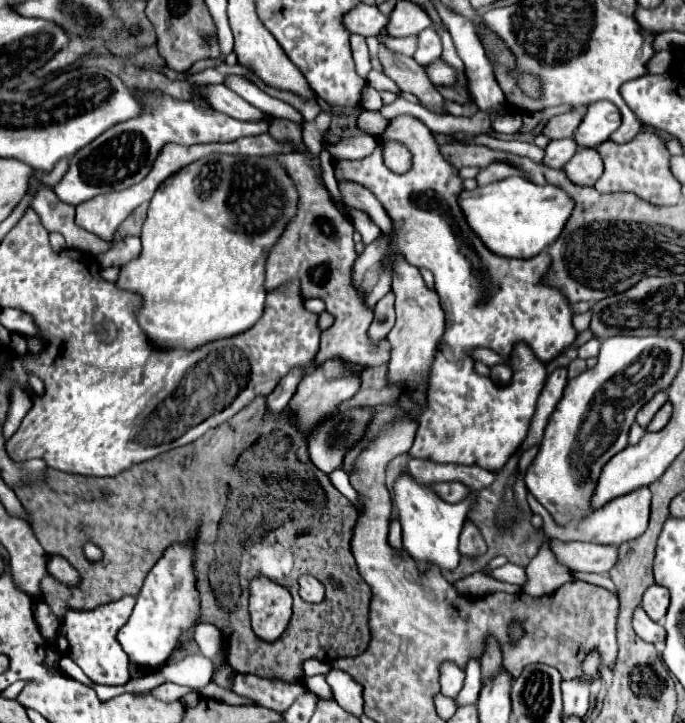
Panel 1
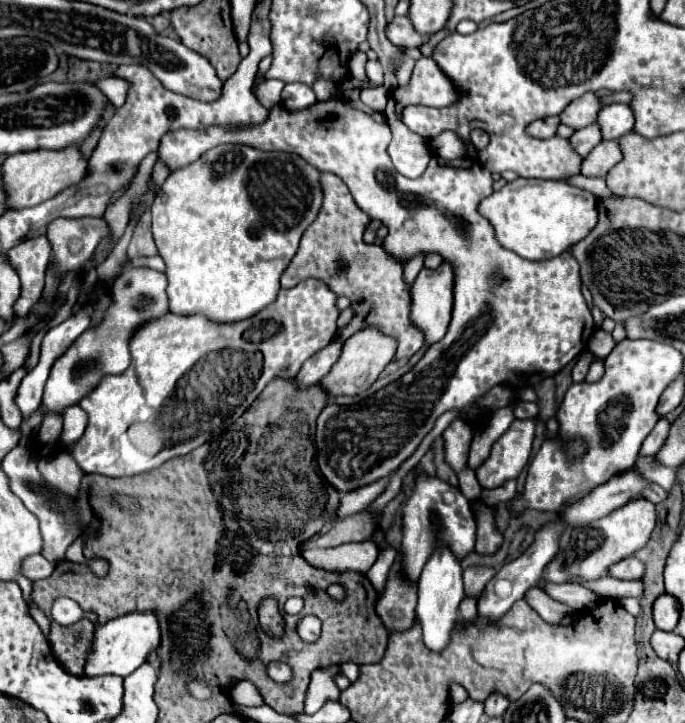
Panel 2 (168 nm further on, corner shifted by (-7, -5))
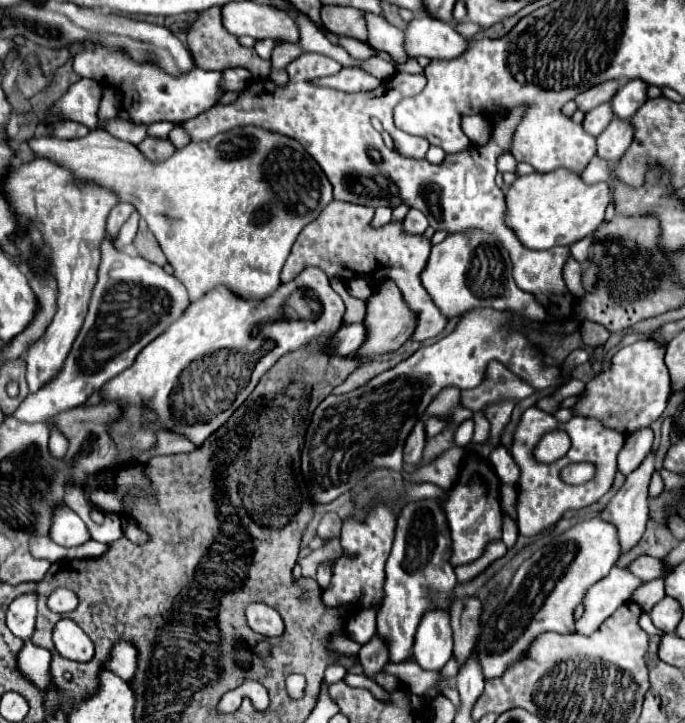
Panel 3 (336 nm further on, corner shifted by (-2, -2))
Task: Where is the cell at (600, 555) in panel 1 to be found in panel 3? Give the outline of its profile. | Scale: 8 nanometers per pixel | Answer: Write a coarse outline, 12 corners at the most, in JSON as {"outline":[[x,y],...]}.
{"outline":[[639,556],[627,570],[641,580],[663,576],[663,560]]}

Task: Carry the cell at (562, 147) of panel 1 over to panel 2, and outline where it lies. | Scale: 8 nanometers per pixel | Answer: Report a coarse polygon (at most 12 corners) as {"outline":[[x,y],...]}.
{"outline":[[596,123],[578,129],[570,137],[582,157],[602,141]]}

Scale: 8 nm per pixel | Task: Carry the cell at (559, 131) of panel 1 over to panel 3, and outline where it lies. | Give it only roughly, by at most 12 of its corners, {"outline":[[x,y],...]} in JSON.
{"outline":[[615,80],[575,96],[581,112],[607,104],[619,90]]}

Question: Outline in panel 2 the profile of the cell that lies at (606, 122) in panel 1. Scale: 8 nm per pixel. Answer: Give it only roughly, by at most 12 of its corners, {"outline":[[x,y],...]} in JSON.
{"outline":[[628,103],[598,113],[602,139],[620,139],[634,129]]}

